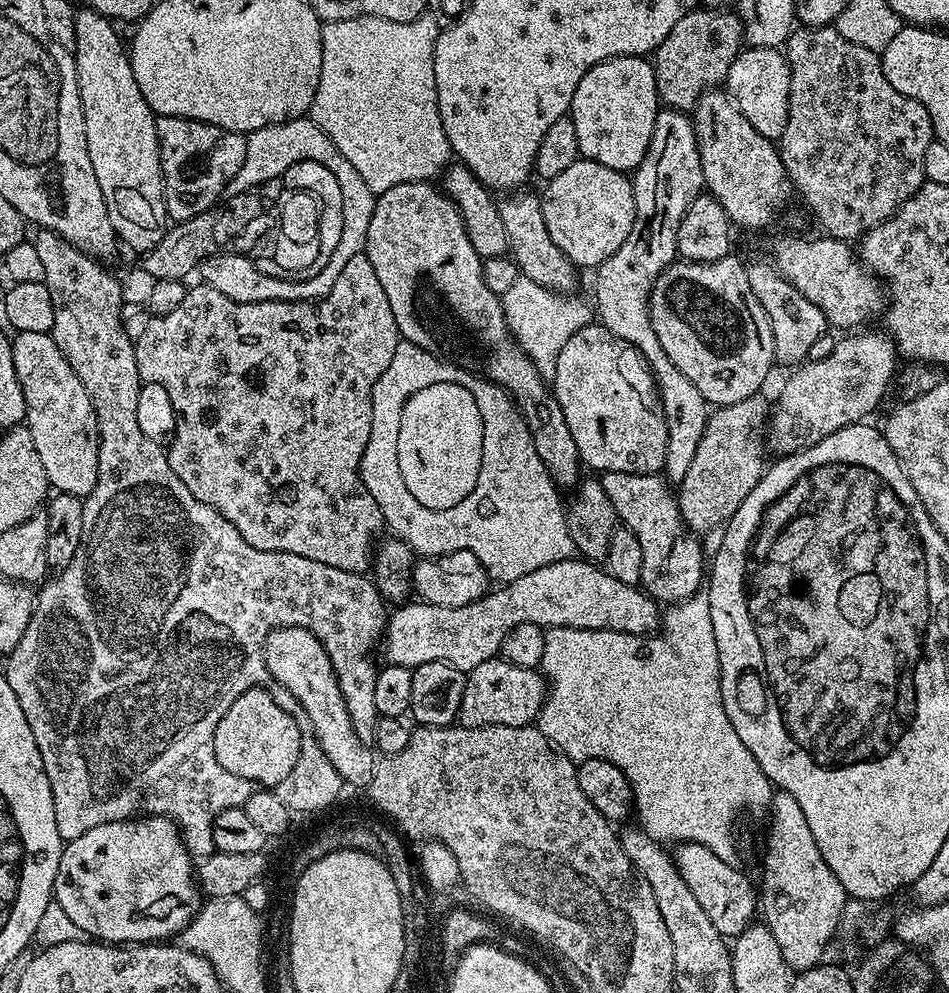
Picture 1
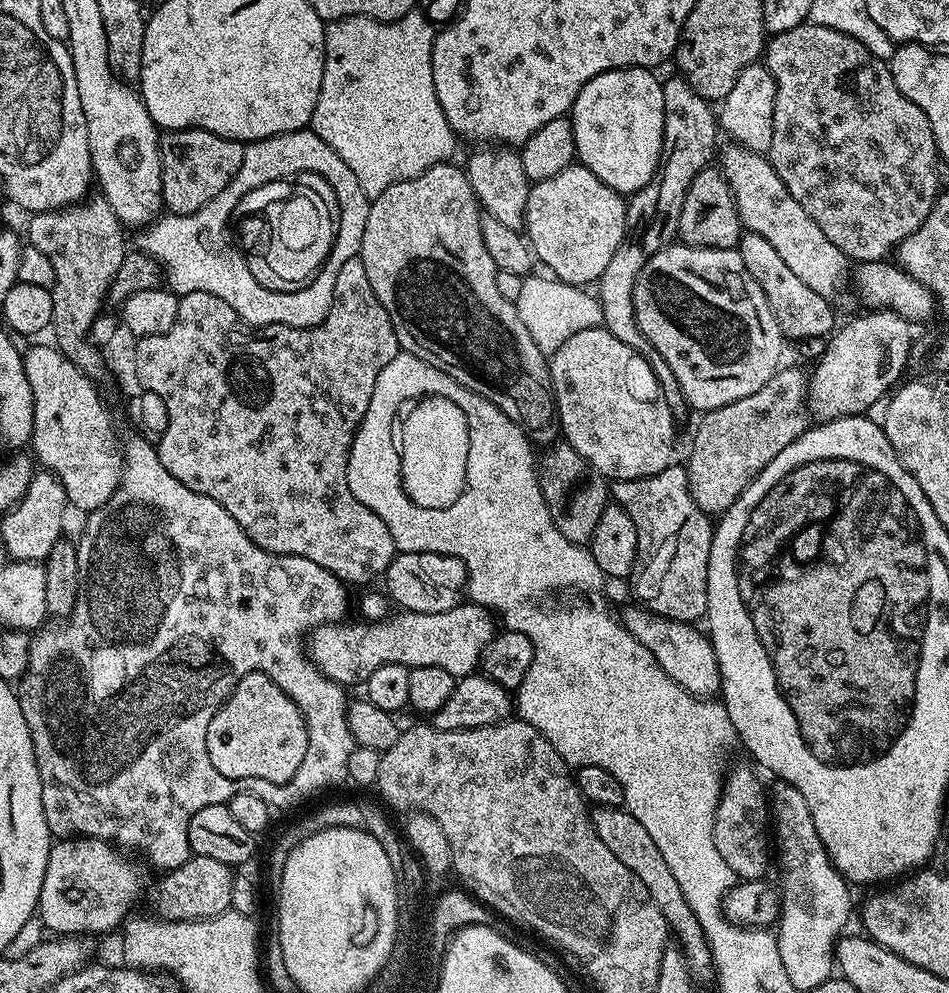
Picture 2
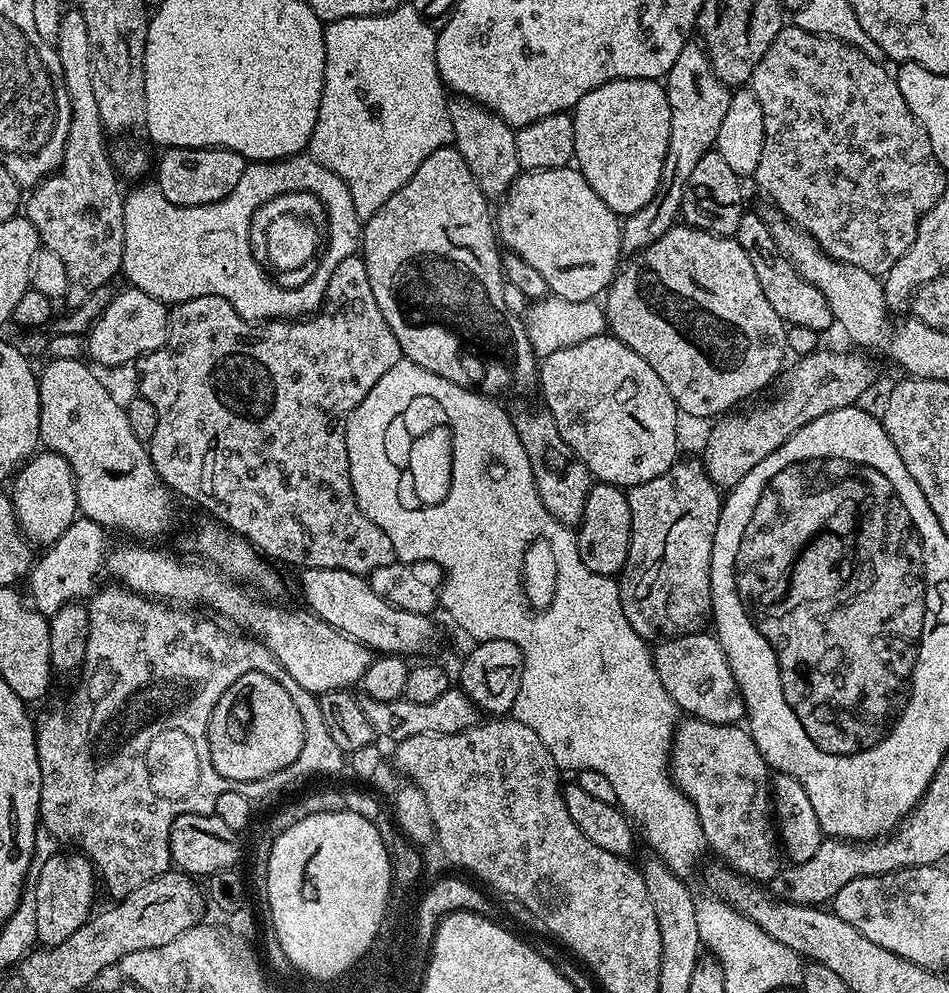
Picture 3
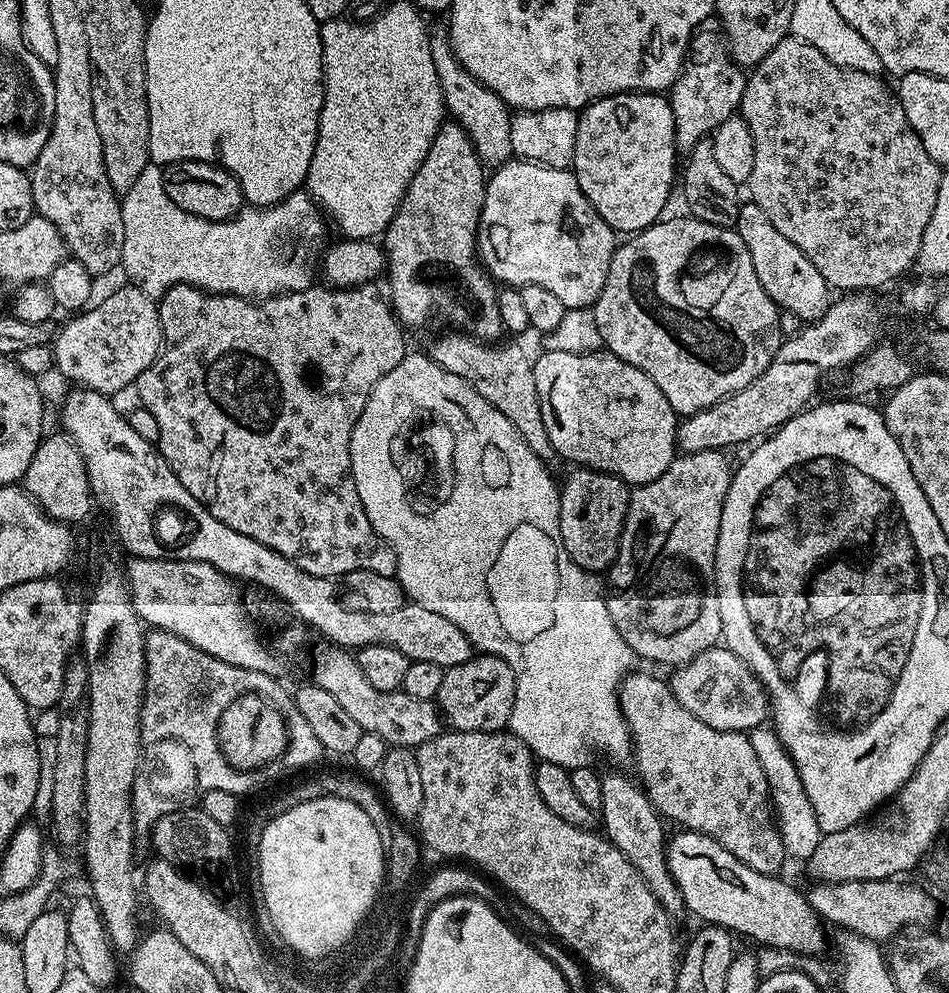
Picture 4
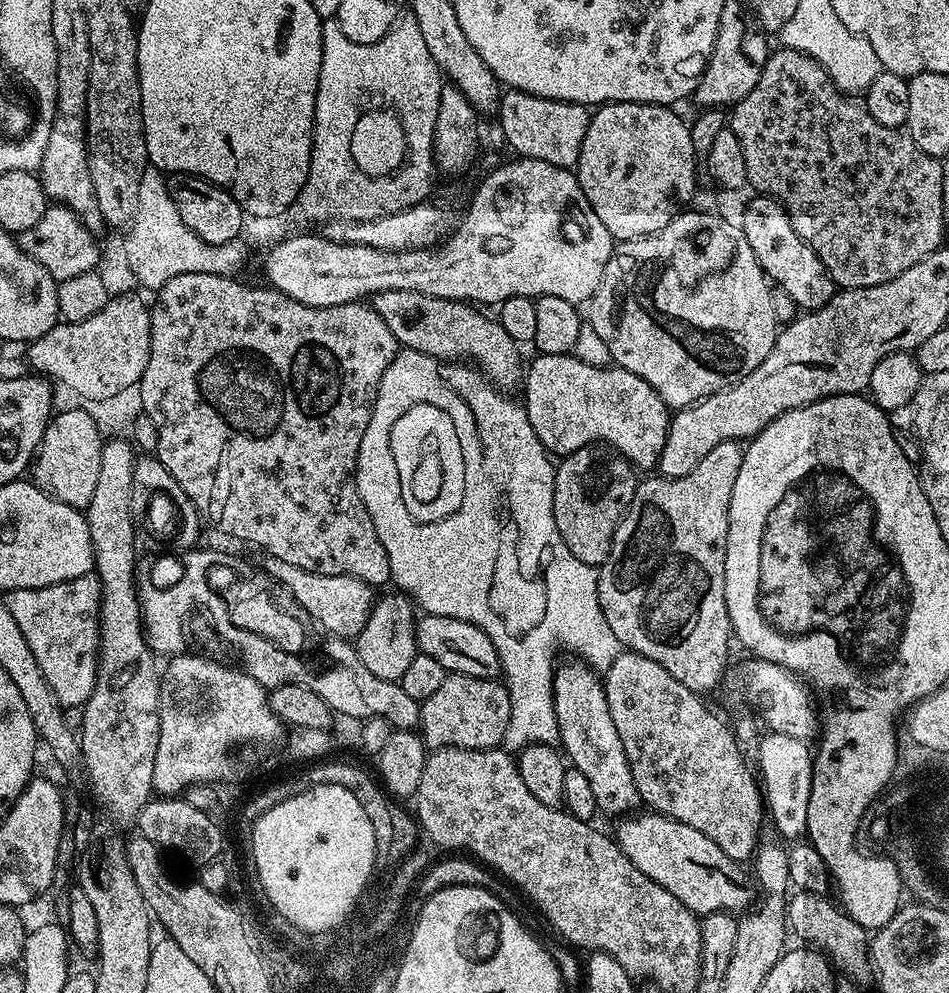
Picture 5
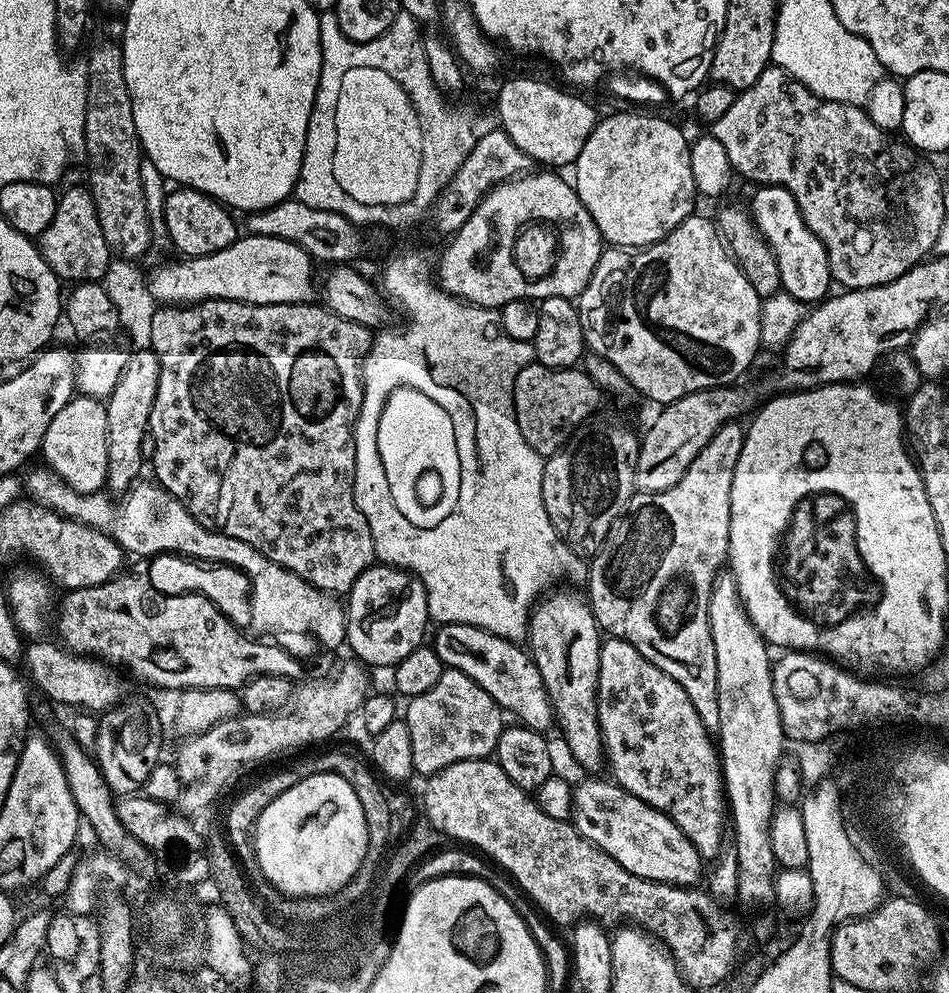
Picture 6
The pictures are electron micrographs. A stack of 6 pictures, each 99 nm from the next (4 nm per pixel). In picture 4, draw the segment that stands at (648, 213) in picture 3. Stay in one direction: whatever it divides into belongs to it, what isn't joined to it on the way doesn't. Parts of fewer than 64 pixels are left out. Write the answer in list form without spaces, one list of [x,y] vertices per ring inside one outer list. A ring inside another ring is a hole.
[[[712,23],[693,32],[680,77],[670,89],[676,146],[684,154],[691,152],[698,142],[709,139],[716,128],[722,126],[722,122],[737,115],[744,93],[745,69],[733,60],[728,37],[724,35],[721,25]]]

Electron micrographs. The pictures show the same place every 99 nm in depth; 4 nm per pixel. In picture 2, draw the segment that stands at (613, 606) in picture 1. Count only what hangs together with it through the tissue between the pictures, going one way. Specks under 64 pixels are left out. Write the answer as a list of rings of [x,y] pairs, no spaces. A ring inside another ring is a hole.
[[[461,602],[455,608],[442,610],[442,614],[403,610],[397,613],[396,621],[389,628],[380,628],[384,626],[376,622],[319,624],[307,637],[308,656],[317,668],[315,671],[333,685],[360,686],[378,670],[378,666],[387,664],[404,664],[409,670],[418,666],[438,666],[457,678],[473,675],[481,667],[494,629],[477,605]],[[643,606],[628,608],[622,615],[622,623],[628,633],[646,650],[654,654],[658,666],[667,676],[673,680],[682,690],[686,690],[691,696],[697,698],[712,698],[721,691],[720,667],[718,658],[714,654],[714,646],[711,639],[703,631],[700,632],[691,623],[682,620],[668,620],[664,616],[655,616]]]

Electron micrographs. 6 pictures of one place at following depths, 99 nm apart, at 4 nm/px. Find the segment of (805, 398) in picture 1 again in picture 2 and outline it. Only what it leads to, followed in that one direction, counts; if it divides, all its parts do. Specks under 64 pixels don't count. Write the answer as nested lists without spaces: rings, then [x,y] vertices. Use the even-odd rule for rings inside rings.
[[[877,309],[871,314],[852,320],[840,333],[837,331],[815,361],[806,406],[817,421],[867,413],[871,404],[883,401],[897,387],[912,348],[913,325],[892,309]]]

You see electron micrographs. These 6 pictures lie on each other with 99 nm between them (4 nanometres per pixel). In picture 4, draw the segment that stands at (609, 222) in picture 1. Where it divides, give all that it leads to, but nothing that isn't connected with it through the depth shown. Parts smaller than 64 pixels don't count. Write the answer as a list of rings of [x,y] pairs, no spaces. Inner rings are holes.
[[[512,158],[487,177],[480,231],[476,233],[476,251],[493,281],[518,289],[524,284],[546,286],[546,290],[553,292],[564,303],[565,309],[586,308],[595,305],[599,298],[617,247],[617,233],[601,218],[598,210],[590,206],[569,169],[547,168],[531,164],[528,160]]]

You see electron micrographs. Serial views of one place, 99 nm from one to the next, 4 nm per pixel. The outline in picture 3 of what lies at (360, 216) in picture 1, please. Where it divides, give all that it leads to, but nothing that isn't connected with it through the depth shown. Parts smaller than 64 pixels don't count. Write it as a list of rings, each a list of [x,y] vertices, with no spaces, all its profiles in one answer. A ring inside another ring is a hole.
[[[311,154],[287,156],[284,160],[271,162],[245,163],[242,178],[238,178],[238,186],[230,190],[226,198],[213,204],[190,206],[183,208],[170,202],[161,193],[155,183],[149,182],[145,188],[136,188],[124,196],[124,262],[122,276],[133,288],[145,291],[151,298],[156,298],[167,306],[175,306],[190,298],[226,298],[243,320],[267,322],[270,320],[290,320],[308,318],[320,311],[324,295],[328,293],[330,278],[334,270],[345,258],[357,255],[362,244],[362,221],[358,210],[354,210],[354,198],[350,198],[350,190],[338,174],[334,174],[326,166],[322,166]],[[287,192],[313,192],[328,211],[328,234],[326,243],[315,261],[316,269],[310,278],[298,288],[283,288],[273,282],[268,273],[261,268],[252,253],[252,244],[248,241],[248,233],[252,226],[252,216],[268,200]]]

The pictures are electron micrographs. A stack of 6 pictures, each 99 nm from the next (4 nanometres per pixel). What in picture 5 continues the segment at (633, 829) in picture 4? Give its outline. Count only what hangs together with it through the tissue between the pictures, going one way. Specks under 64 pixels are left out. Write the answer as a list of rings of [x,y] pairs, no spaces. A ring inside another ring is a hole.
[[[557,663],[552,674],[554,714],[558,718],[560,731],[559,747],[570,761],[571,767],[582,770],[582,774],[590,781],[594,790],[594,802],[603,815],[605,812],[608,816],[620,818],[625,814],[635,813],[642,801],[638,786],[634,786],[634,774],[630,774],[626,750],[622,750],[622,738],[618,738],[614,718],[610,718],[604,681],[587,664],[575,663]]]

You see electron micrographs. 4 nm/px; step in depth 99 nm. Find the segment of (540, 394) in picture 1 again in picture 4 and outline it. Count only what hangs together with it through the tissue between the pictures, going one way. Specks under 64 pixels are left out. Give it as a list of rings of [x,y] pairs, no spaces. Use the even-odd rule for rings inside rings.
[[[457,122],[441,124],[422,166],[418,166],[407,192],[395,205],[383,229],[382,247],[388,276],[386,296],[397,320],[405,329],[443,329],[451,326],[485,342],[499,341],[505,335],[502,318],[498,314],[497,285],[480,263],[476,251],[476,233],[480,231],[485,183],[485,165],[477,156],[465,128]]]

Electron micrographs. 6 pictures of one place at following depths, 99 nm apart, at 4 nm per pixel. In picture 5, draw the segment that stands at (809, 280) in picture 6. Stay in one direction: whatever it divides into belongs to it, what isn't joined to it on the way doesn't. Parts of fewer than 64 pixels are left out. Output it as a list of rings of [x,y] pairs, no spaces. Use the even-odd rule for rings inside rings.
[[[759,194],[753,197],[745,206],[744,217],[739,217],[738,223],[765,276],[775,287],[790,294],[797,309],[811,310],[826,306],[826,302],[830,302],[836,295],[838,285],[830,278],[826,266],[822,266],[818,254],[814,254],[814,250],[810,250],[810,246],[806,246],[806,242],[798,238],[798,234],[794,234],[794,226],[790,226],[790,218],[779,200]]]

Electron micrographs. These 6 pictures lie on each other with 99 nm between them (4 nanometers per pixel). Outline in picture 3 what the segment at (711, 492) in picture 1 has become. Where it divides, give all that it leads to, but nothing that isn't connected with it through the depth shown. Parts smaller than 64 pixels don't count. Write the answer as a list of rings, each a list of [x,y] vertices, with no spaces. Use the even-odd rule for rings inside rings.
[[[817,350],[809,356],[793,359],[783,369],[778,380],[780,393],[776,400],[761,408],[752,408],[741,416],[725,415],[713,423],[716,425],[709,430],[704,440],[702,463],[717,488],[730,490],[738,486],[738,482],[742,482],[742,478],[746,478],[746,474],[750,474],[758,462],[762,462],[762,458],[774,454],[774,450],[778,450],[778,446],[802,430],[802,426],[814,422],[814,418],[822,418],[822,414],[853,407],[867,394],[868,387],[876,380],[876,368],[864,357],[867,355],[860,350],[824,351]]]

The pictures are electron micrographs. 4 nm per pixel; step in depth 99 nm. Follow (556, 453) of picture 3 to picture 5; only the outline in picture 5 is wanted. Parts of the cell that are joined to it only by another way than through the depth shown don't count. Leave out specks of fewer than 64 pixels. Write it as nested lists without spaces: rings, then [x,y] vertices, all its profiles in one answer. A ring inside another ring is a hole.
[[[386,290],[371,297],[372,308],[386,322],[397,345],[410,352],[421,352],[445,362],[471,361],[497,389],[512,390],[521,383],[521,349],[502,330],[499,319],[483,316],[479,307],[462,300],[434,298],[414,290]]]

